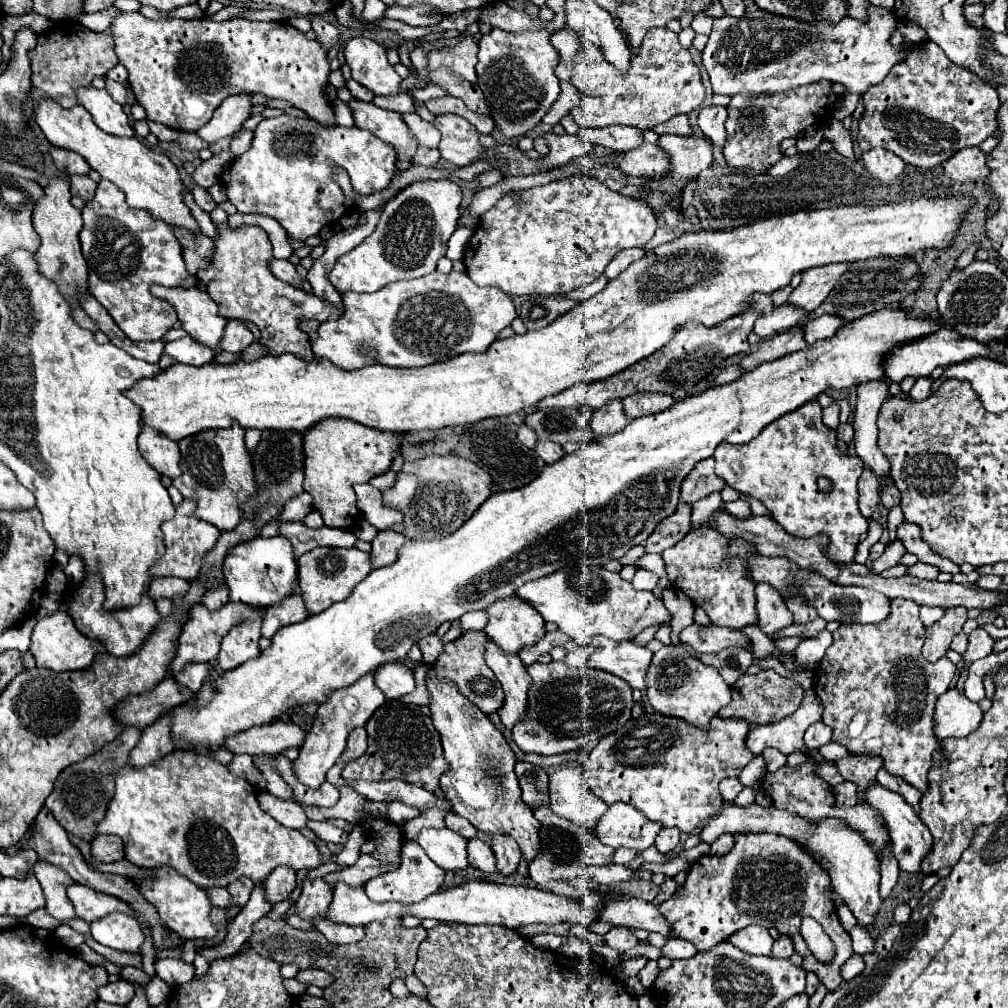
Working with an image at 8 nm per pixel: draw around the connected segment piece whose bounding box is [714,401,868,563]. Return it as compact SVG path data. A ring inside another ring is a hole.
M808 401L802 409L766 425L750 445L718 445L714 453L716 475L732 489L762 501L788 533L796 537L826 533L830 537L826 555L836 563L850 563L854 561L860 535L868 531L868 519L858 513L856 489L864 465L860 457L844 457L836 441L836 431L822 423L820 403ZM818 477L832 481L834 487L830 493L818 489Z

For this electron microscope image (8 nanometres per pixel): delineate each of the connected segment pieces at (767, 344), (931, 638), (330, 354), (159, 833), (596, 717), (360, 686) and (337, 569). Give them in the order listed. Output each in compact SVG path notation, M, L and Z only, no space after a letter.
M802 323L796 325L794 329L786 331L786 333L778 333L770 339L764 339L758 343L758 349L748 353L746 357L742 357L740 361L740 367L742 371L752 371L756 369L758 365L766 363L766 361L772 361L772 359L780 359L788 353L794 353L794 351L800 351L806 347L806 341L802 337Z
M950 607L944 611L940 621L926 627L926 643L922 649L922 655L926 657L926 661L938 661L946 653L952 637L962 631L962 625L966 623L966 619L968 619L966 609Z
M438 271L430 273L430 275L424 275L424 277L418 277L418 279L410 279L410 281L396 281L396 283L390 283L374 293L354 293L354 291L348 291L344 293L344 315L340 319L334 319L334 321L326 321L320 325L318 329L318 339L312 343L312 351L314 351L314 357L318 359L330 359L336 367L344 369L344 371L354 371L354 369L362 369L366 365L374 365L374 363L380 363L380 365L388 365L388 367L424 367L424 365L432 365L432 363L438 363L438 361L446 361L446 359L452 359L456 355L462 355L462 353L484 353L496 339L498 339L498 333L508 327L514 319L516 319L516 309L514 309L514 303L510 301L510 297L506 293L502 293L500 289L496 287L478 287L466 273L448 273L448 275L442 275Z
M174 751L150 763L148 767L122 767L116 775L116 789L106 809L104 819L96 825L96 835L118 835L126 847L126 859L138 867L170 865L186 875L202 889L226 887L238 877L246 875L254 881L266 879L278 865L298 869L314 869L322 865L318 847L300 831L282 827L276 819L262 811L254 787L234 775L226 765L216 763L212 757L196 751Z
M552 661L548 665L532 663L526 667L528 675L532 677L532 685L528 689L528 711L522 721L516 723L512 729L514 743L524 753L536 753L542 757L562 755L570 751L578 751L582 747L592 747L600 737L610 735L618 731L622 725L626 725L632 719L632 687L614 677L612 673L582 667L582 669L570 669L562 661Z
M374 671L366 673L364 677L360 677L354 685L330 693L328 701L318 707L314 723L312 723L312 729L306 733L304 743L300 747L300 755L294 761L294 771L296 771L298 781L302 781L304 785L308 785L312 789L318 789L326 781L328 769L336 763L336 759L346 749L346 739L348 739L350 731L356 729L358 725L366 725L370 715L384 701L386 701L384 693L374 685Z
M316 547L308 553L304 553L298 559L298 583L300 593L306 603L308 615L316 615L328 607L332 607L338 601L344 601L350 597L354 587L372 571L370 555L350 547L350 549L338 549L338 547Z

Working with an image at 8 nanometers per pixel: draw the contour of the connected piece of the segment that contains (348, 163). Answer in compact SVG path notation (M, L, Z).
M280 115L272 119L264 119L258 123L254 131L252 147L236 157L230 165L230 171L222 173L222 185L226 187L226 195L230 203L238 209L238 213L260 213L274 217L292 239L304 241L310 235L318 235L320 229L328 223L338 221L348 213L354 205L346 195L342 199L342 189L332 181L332 167L344 167L350 175L352 189L358 195L370 195L374 191L384 189L394 173L396 167L396 151L388 143L374 137L370 131L362 131L358 127L324 127L314 119L296 119L290 115Z

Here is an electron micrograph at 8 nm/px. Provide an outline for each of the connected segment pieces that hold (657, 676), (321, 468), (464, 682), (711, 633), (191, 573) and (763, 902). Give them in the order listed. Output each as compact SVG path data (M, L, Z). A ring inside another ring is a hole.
M682 643L664 645L654 653L646 681L646 697L654 711L662 715L682 717L700 729L708 729L710 717L714 717L720 707L730 703L730 687L722 681L718 669L704 665L700 659L692 657Z
M330 419L320 421L314 429L304 433L306 449L306 479L304 491L314 497L314 509L322 515L328 527L354 529L360 515L354 497L354 481L368 483L372 477L382 475L390 469L394 453L400 447L400 435L382 433L378 429L366 429L364 425L354 425L354 421Z
M468 631L466 635L458 637L456 641L444 645L444 653L438 657L434 671L436 671L438 681L456 683L464 697L468 697L476 707L480 707L482 713L490 715L490 713L496 713L500 709L500 705L504 701L504 693L498 685L496 675L488 669L488 665L484 661L482 641L484 641L484 631Z
M698 623L688 625L680 633L680 641L690 645L696 653L718 653L732 645L746 647L750 643L748 637L740 631L716 625L698 625Z
M184 499L182 503L176 505L176 515L162 525L162 533L166 527L166 537L164 537L165 554L151 568L151 580L158 577L182 577L182 579L194 579L198 575L198 569L202 565L202 555L210 551L210 547L216 545L216 539L220 537L220 531L206 523L198 521L194 517L196 501Z
M738 833L738 835L734 835L734 847L728 853L702 855L700 859L696 859L690 865L690 873L688 873L686 881L678 887L674 897L670 897L666 903L660 905L660 913L666 917L666 921L670 921L670 929L674 933L674 937L682 937L682 939L690 941L698 951L706 951L706 949L714 947L718 941L728 939L732 933L736 933L744 927L750 927L750 925L760 925L766 929L776 927L782 935L790 935L796 951L804 955L804 969L814 971L820 977L820 981L828 987L828 991L832 991L842 983L840 967L854 951L852 951L850 935L842 929L842 925L838 921L836 905L828 897L830 891L832 891L832 885L830 885L828 873L796 841L776 835L776 833ZM804 917L816 919L822 925L822 929L826 931L826 935L832 939L832 943L834 943L832 961L822 963L808 949L806 941L800 935L800 921Z

